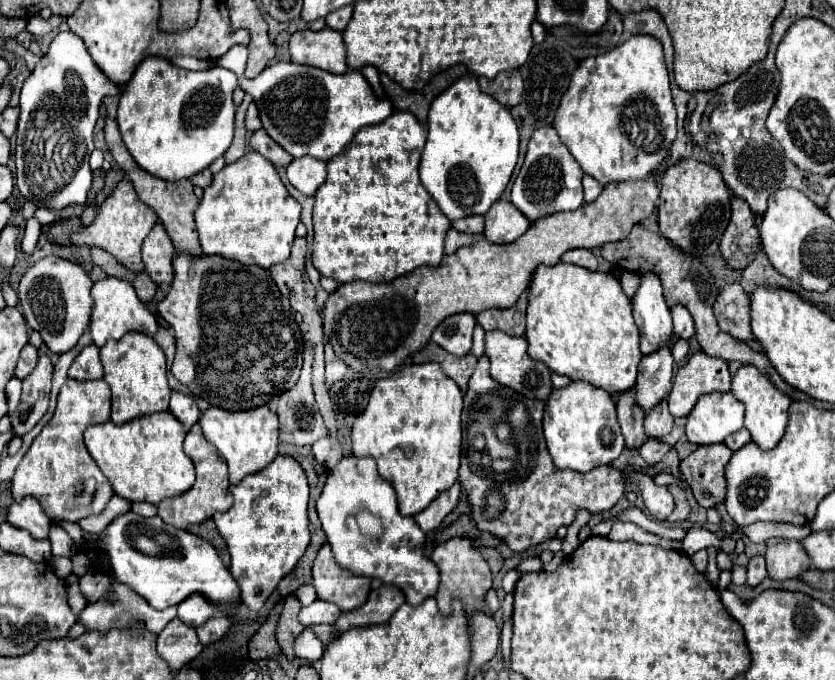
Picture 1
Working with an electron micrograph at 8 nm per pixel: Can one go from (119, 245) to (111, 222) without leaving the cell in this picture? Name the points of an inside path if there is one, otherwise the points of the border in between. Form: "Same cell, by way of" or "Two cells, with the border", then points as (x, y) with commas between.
Same cell, by way of (113, 236)

